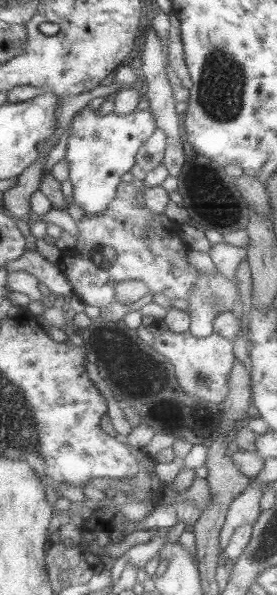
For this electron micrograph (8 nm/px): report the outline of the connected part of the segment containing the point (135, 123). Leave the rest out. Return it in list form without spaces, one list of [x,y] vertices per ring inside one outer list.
[[[151,107],[137,109],[128,115],[99,114],[93,108],[83,108],[72,121],[69,135],[64,138],[67,145],[66,161],[70,163],[69,181],[73,186],[73,199],[85,216],[104,214],[112,202],[122,183],[122,176],[130,173],[137,164],[139,150],[158,130],[155,114]]]

